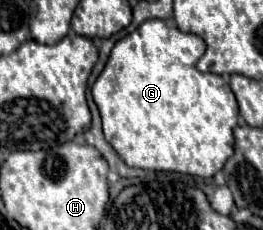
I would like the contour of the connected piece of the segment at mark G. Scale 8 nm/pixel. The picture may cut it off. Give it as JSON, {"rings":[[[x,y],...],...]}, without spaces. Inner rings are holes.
{"rings":[[[149,19],[131,35],[117,41],[111,57],[91,87],[93,99],[103,119],[103,133],[109,145],[129,167],[151,171],[175,171],[197,177],[213,177],[235,153],[233,129],[239,119],[239,105],[221,75],[197,71],[197,61],[205,53],[205,41],[197,35],[183,33],[161,19]]]}

